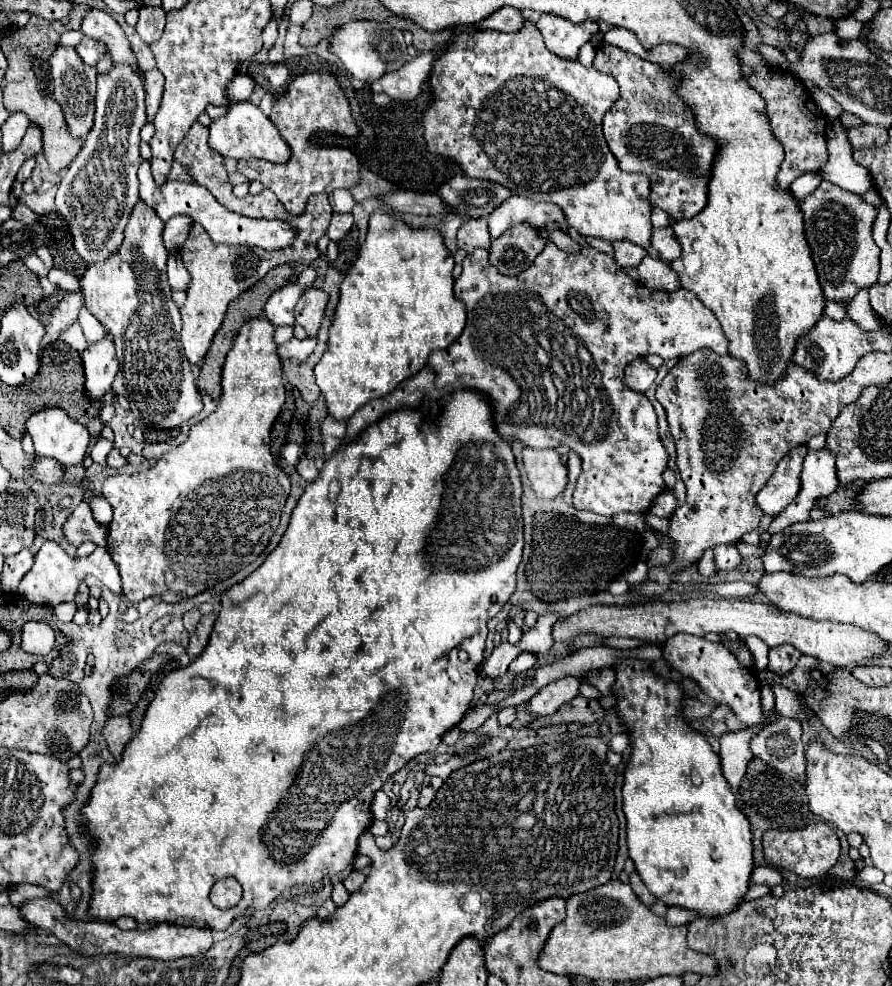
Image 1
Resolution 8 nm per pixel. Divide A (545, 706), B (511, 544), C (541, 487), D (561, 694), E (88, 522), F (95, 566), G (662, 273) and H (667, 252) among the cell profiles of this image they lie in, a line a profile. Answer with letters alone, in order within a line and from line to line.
A D
B
C
E
F
G
H

